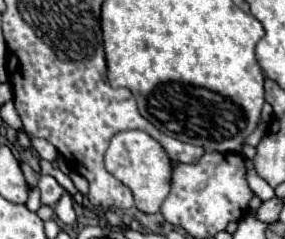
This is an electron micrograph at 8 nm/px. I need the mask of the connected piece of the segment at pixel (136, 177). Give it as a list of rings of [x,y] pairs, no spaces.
[[[122,131],[110,139],[110,147],[104,157],[108,173],[112,173],[118,181],[122,181],[134,195],[134,205],[142,213],[158,213],[170,191],[170,175],[172,161],[164,147],[152,139],[146,131]]]

